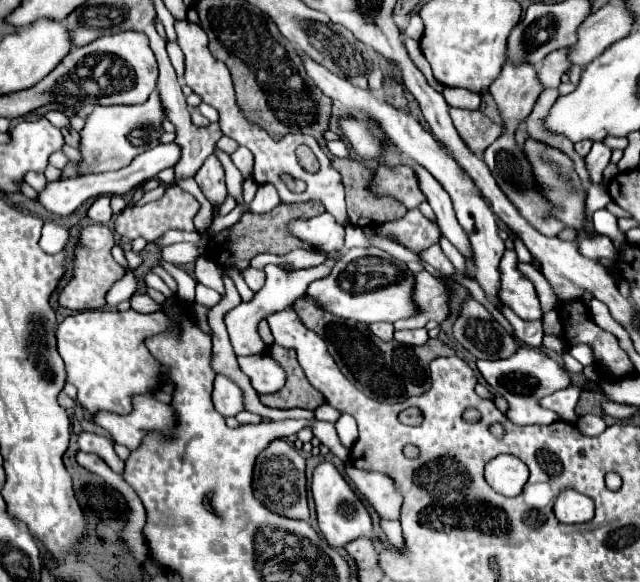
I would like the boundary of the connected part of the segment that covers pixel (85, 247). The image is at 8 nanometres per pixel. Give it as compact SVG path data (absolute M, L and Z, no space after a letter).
M92 224L81 229L73 258L73 278L59 294L61 306L71 308L71 310L105 308L105 294L125 274L125 270L111 256L113 246L115 246L114 233L108 227L102 224Z

